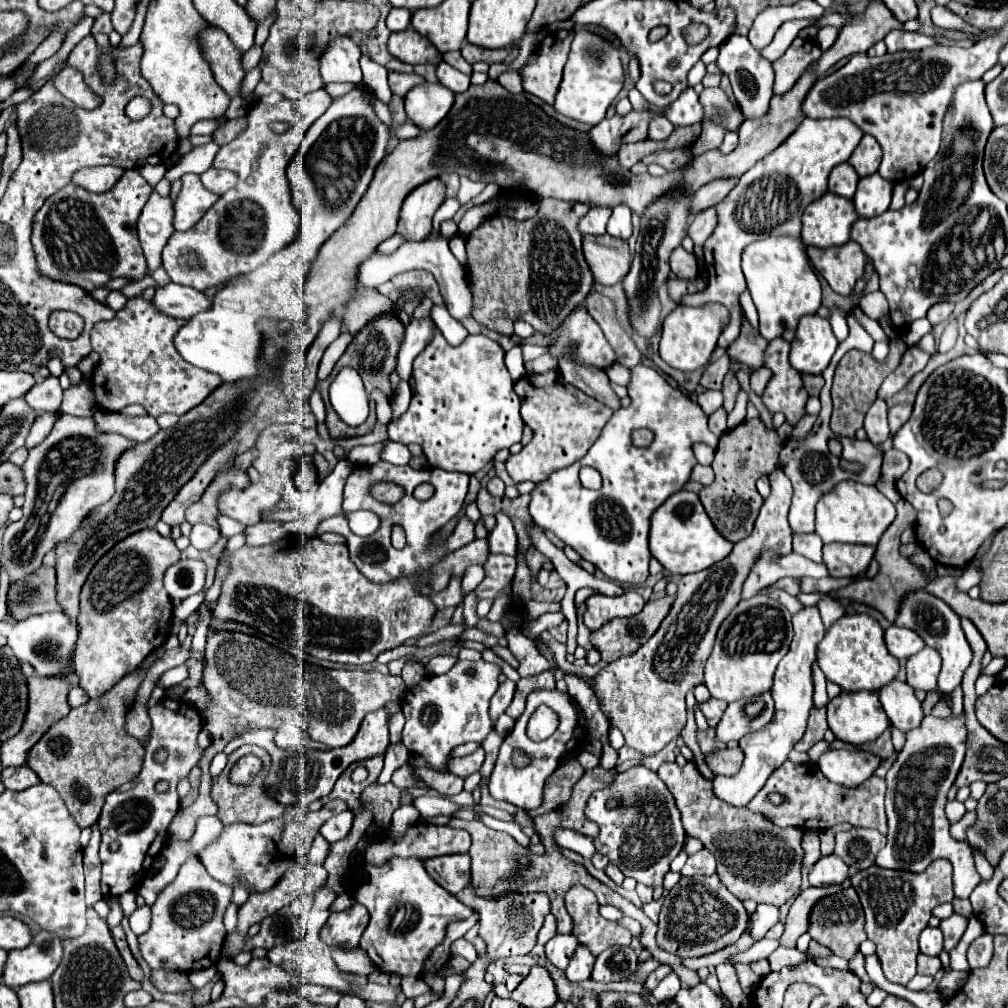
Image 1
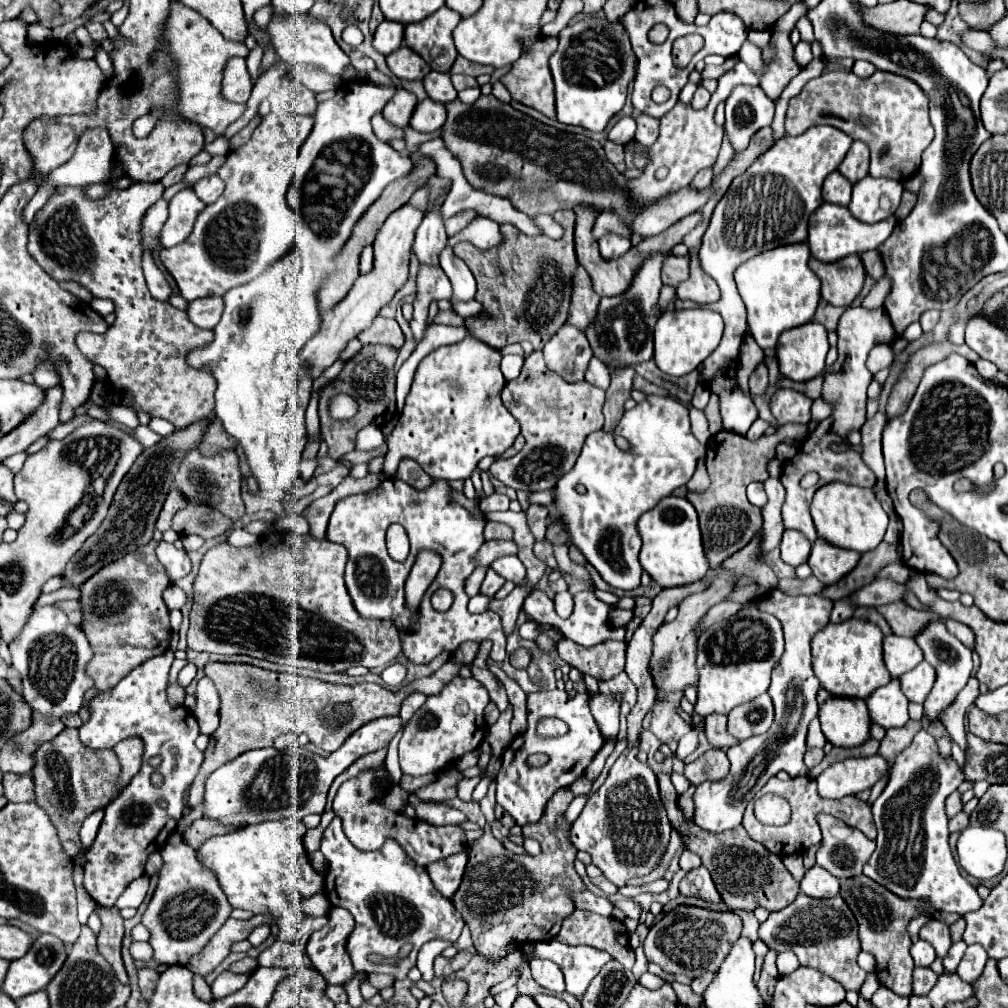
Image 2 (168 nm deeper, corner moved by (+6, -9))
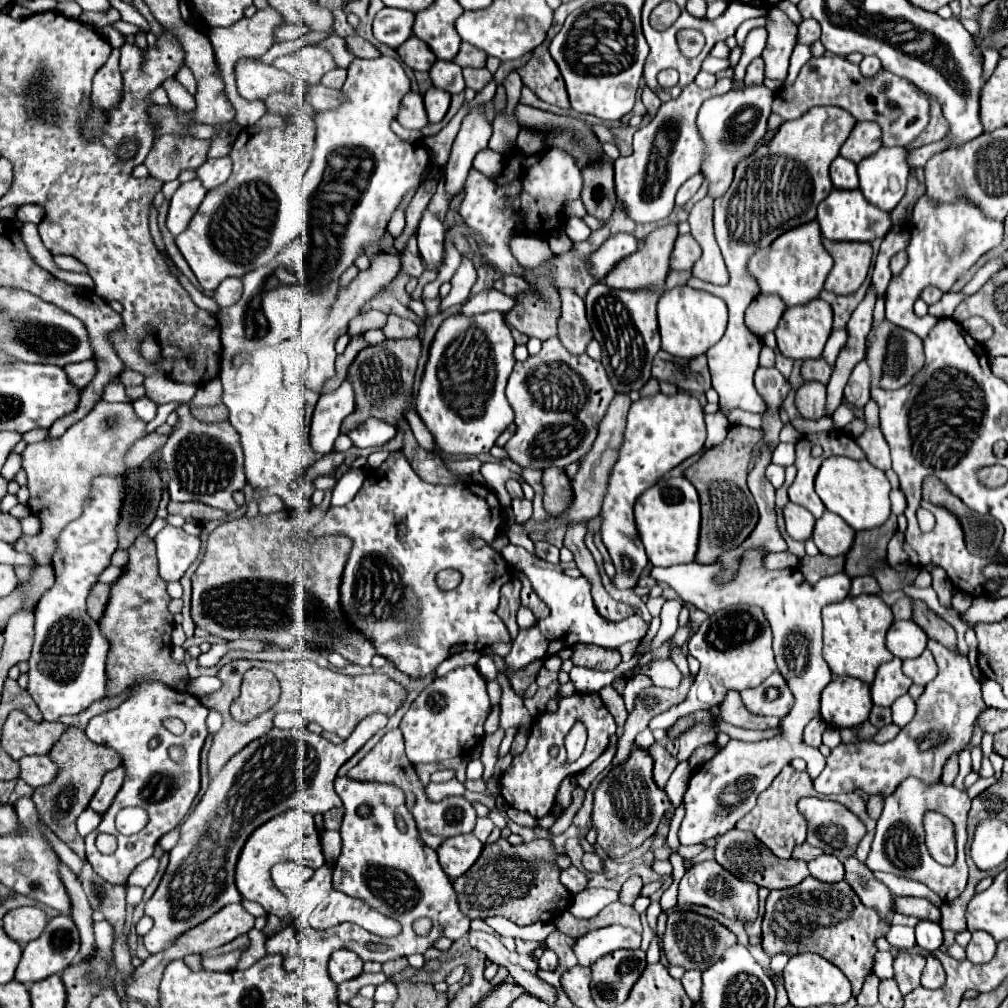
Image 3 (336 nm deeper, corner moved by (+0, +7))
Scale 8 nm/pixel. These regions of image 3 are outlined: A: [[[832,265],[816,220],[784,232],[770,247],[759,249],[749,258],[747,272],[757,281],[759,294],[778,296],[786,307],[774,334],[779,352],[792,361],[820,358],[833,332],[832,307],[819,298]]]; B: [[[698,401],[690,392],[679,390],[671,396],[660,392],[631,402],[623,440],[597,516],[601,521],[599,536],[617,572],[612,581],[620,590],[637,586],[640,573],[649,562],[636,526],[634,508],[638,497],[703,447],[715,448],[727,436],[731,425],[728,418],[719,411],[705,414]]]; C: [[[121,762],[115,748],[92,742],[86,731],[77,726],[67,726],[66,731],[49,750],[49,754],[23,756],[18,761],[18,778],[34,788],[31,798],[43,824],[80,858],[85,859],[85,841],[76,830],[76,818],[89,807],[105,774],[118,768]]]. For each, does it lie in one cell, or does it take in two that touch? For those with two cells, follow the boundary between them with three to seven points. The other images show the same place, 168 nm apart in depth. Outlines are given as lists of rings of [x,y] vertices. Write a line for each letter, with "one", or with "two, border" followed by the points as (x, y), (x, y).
A: two, border (818, 297), (804, 304), (794, 305), (786, 309)
B: two, border (705, 414), (706, 430), (705, 446)
C: two, border (47, 755), (56, 765), (57, 772), (51, 781), (34, 789)

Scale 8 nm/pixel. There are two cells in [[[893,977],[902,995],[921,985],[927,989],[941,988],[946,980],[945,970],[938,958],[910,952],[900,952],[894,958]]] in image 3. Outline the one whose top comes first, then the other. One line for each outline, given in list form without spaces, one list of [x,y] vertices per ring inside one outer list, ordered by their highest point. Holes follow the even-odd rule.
[[[900,952],[893,961],[893,977],[902,995],[913,992],[921,986],[921,975],[924,972],[926,958],[922,954]]]
[[[928,955],[925,958],[926,965],[921,975],[921,985],[927,989],[941,988],[946,980],[941,962],[933,955]]]

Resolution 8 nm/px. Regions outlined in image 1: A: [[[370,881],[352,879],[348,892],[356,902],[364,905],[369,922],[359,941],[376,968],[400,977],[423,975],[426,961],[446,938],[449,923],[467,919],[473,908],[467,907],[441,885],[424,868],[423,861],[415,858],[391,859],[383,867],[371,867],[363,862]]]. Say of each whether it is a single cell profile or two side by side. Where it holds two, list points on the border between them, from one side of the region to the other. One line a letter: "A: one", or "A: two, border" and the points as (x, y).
A: one

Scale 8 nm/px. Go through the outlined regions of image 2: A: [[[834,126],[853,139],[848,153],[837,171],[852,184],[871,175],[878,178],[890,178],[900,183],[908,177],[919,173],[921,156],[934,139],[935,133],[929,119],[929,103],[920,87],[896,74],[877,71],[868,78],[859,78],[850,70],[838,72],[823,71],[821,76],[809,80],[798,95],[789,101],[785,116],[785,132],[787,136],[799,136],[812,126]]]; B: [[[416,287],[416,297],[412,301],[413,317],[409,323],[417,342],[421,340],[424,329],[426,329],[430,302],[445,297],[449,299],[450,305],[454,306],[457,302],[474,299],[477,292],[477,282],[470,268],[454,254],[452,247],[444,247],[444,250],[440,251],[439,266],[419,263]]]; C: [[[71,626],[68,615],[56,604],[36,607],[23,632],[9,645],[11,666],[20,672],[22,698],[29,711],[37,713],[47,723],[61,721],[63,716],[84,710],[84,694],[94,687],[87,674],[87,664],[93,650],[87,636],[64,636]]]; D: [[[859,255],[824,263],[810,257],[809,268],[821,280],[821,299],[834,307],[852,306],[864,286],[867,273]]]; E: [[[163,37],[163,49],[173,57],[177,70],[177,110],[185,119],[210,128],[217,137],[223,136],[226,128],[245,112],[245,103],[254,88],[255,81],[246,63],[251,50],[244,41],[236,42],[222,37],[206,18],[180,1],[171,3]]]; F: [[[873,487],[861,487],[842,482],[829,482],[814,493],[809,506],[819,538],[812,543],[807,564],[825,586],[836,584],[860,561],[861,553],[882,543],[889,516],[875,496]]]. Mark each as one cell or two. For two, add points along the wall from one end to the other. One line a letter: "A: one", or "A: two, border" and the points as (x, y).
A: two, border (853, 141), (863, 141), (869, 149), (869, 174)
B: two, border (439, 266), (450, 282), (451, 295), (448, 298)
C: one
D: one
E: two, border (245, 59), (234, 56), (225, 64), (220, 86), (220, 94), (223, 97), (244, 104)
F: two, border (819, 537), (823, 537), (834, 545), (854, 549), (860, 553)

